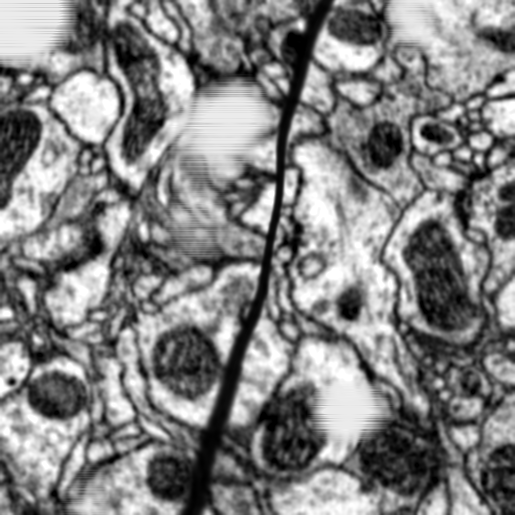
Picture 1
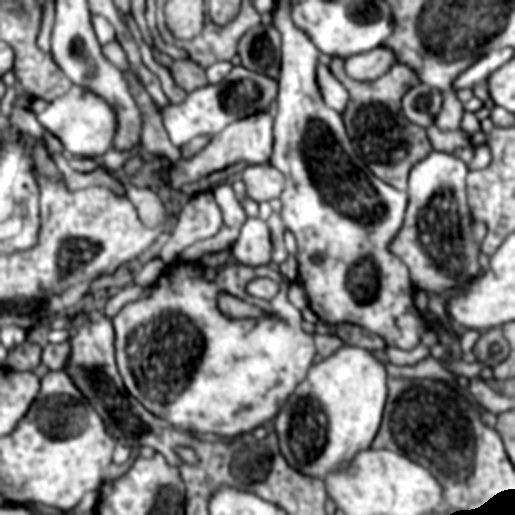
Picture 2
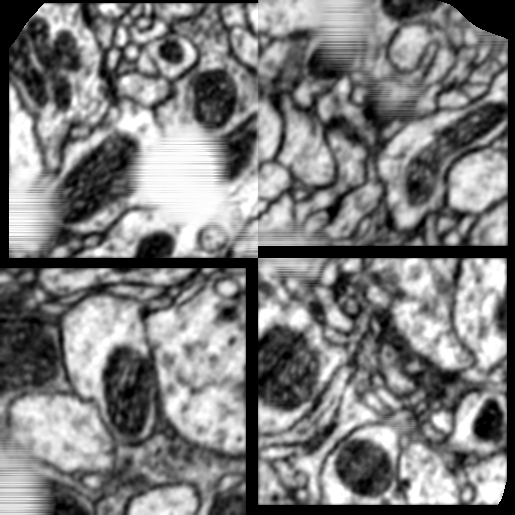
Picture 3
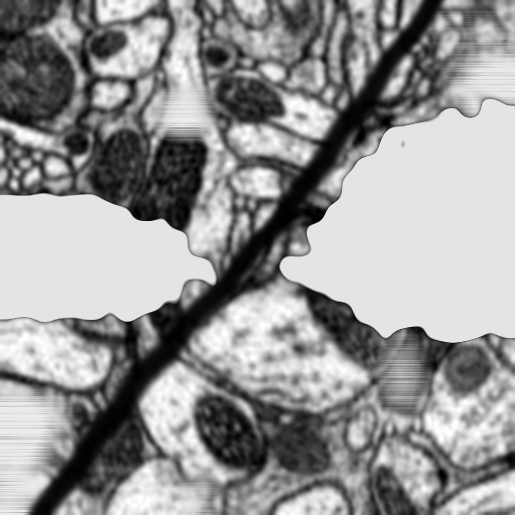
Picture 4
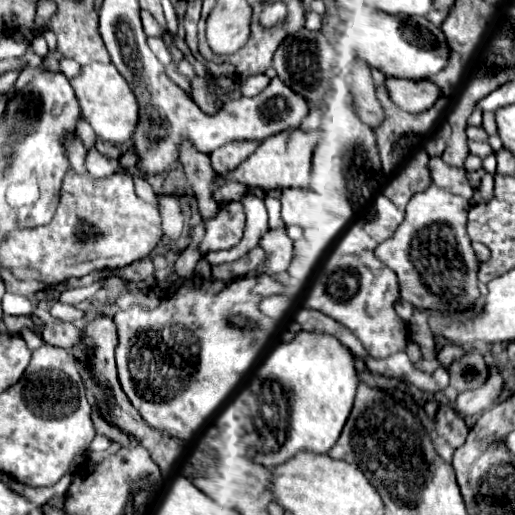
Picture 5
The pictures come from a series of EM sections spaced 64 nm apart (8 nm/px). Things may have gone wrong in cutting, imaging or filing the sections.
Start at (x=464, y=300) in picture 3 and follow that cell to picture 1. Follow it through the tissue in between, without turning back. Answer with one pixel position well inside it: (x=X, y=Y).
(x=25, y=160)

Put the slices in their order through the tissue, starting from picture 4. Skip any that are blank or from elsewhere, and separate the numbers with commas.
4, 2, 5, 3, 1

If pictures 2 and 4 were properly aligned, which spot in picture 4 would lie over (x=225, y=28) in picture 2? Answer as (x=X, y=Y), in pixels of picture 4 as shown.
(x=252, y=28)

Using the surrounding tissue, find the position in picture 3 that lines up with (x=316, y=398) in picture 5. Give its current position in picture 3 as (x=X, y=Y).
(x=96, y=353)

